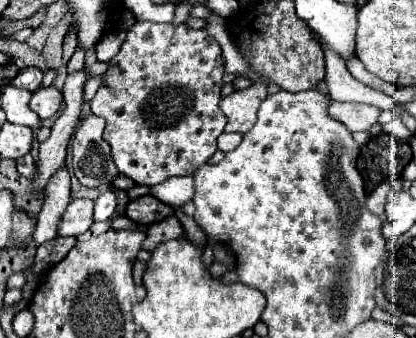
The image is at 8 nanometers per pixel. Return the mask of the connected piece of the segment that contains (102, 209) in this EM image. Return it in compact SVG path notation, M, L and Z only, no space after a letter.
M104 190L94 202L94 222L108 220L116 210L116 194L112 190Z

